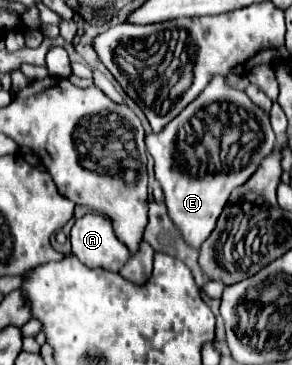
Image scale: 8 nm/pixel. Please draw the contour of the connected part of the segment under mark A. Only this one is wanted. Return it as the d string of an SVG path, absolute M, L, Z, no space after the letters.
M98 212L78 218L70 234L72 254L90 268L118 272L128 262L128 248L114 236L112 224Z

